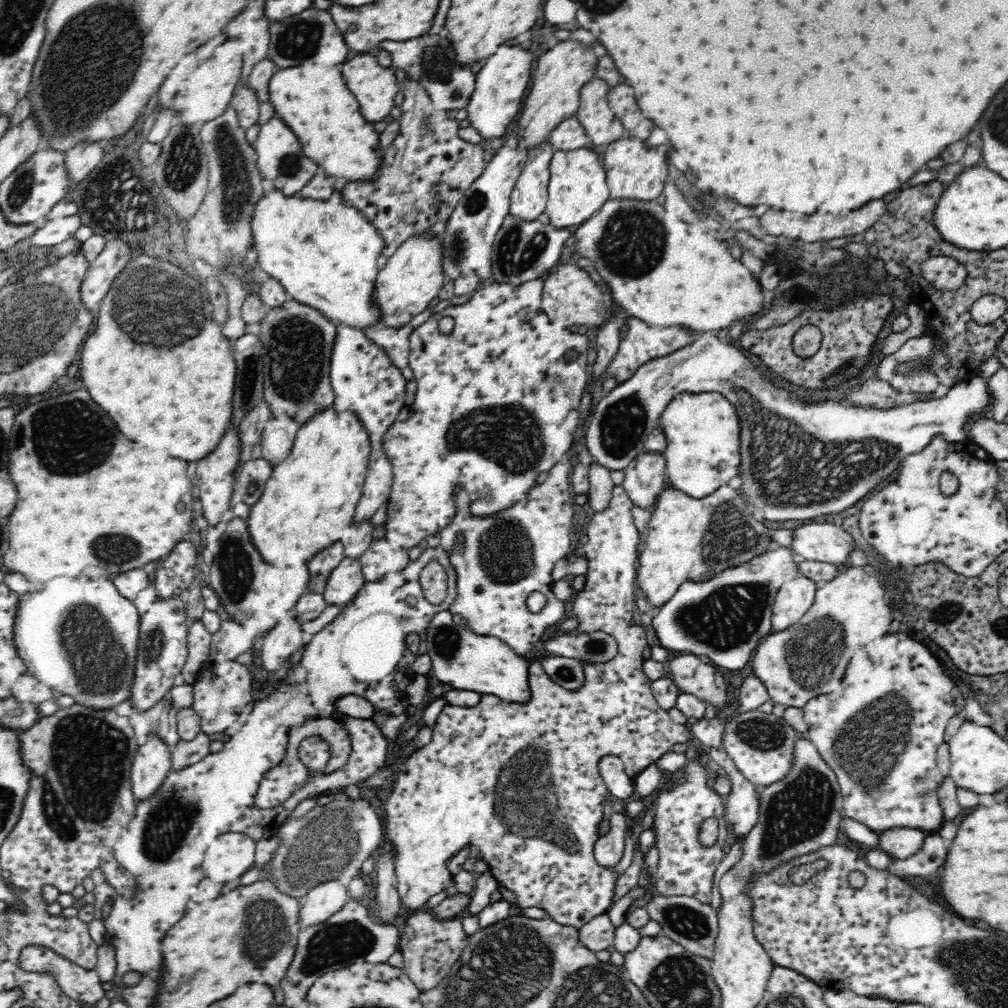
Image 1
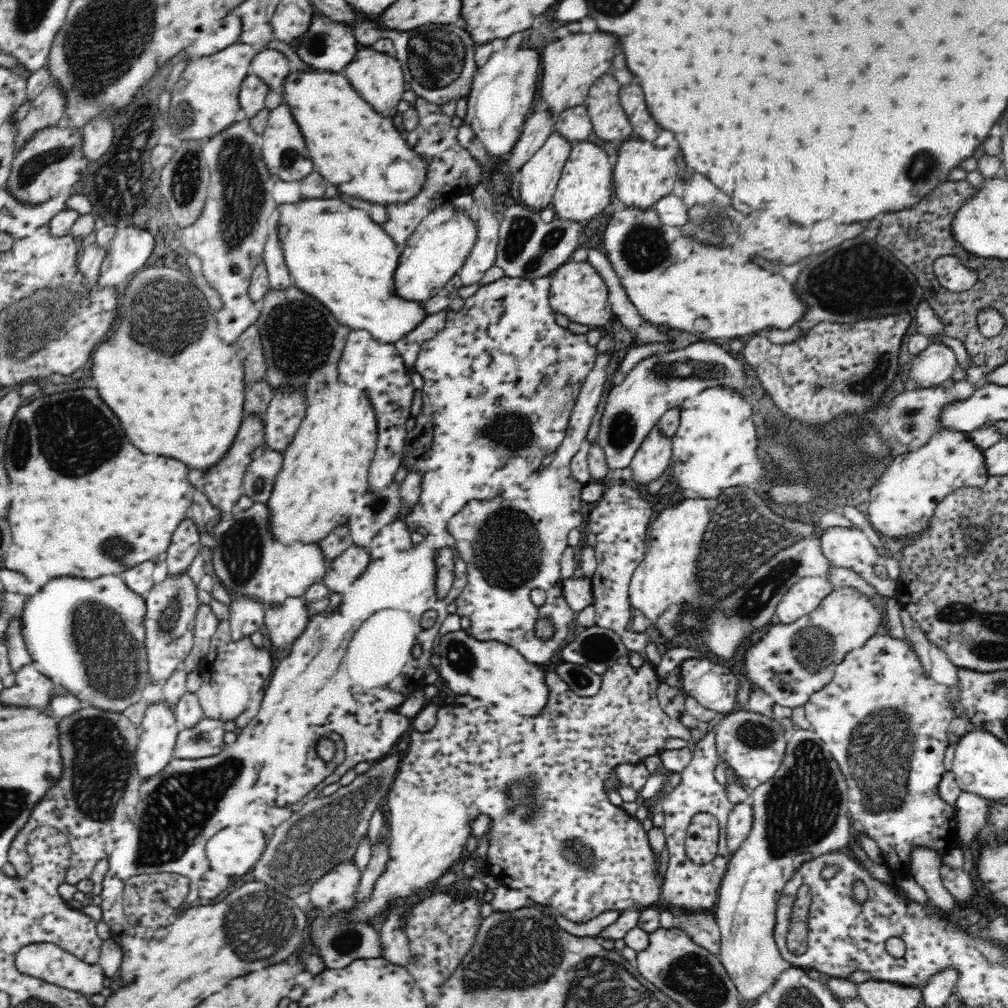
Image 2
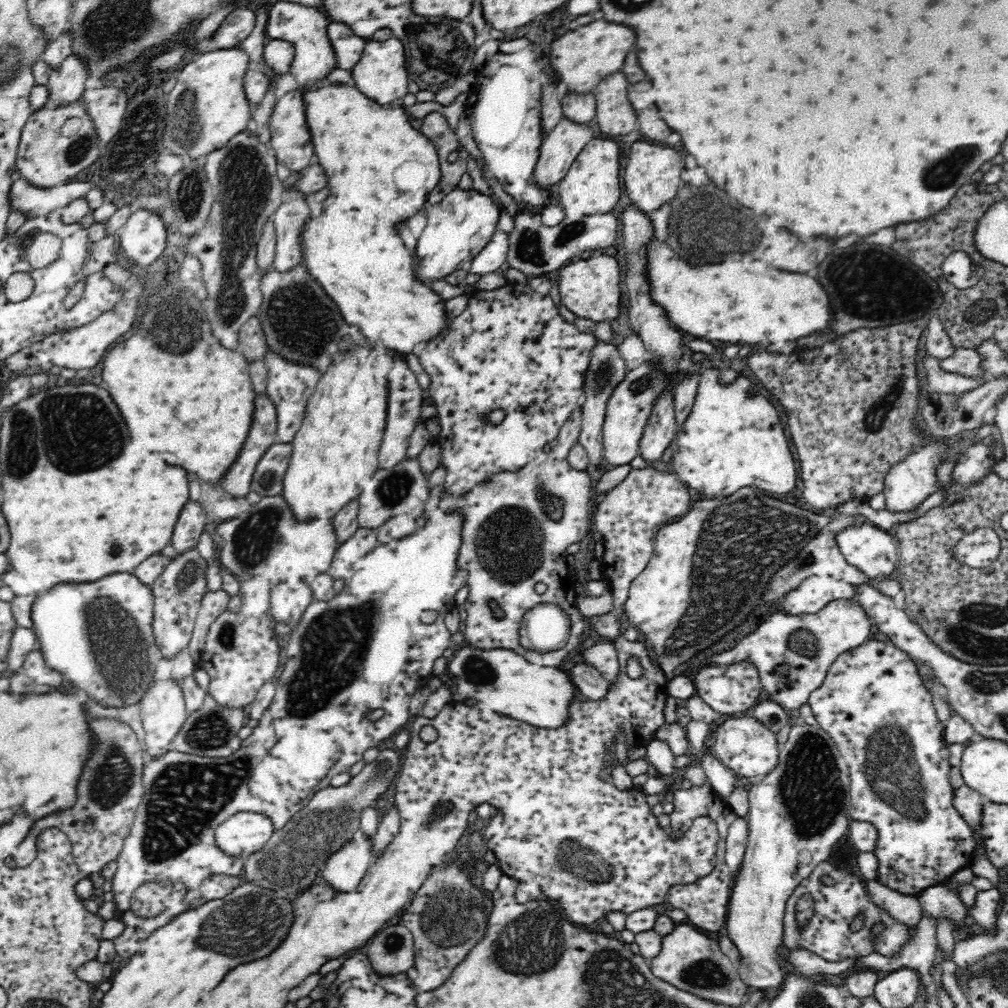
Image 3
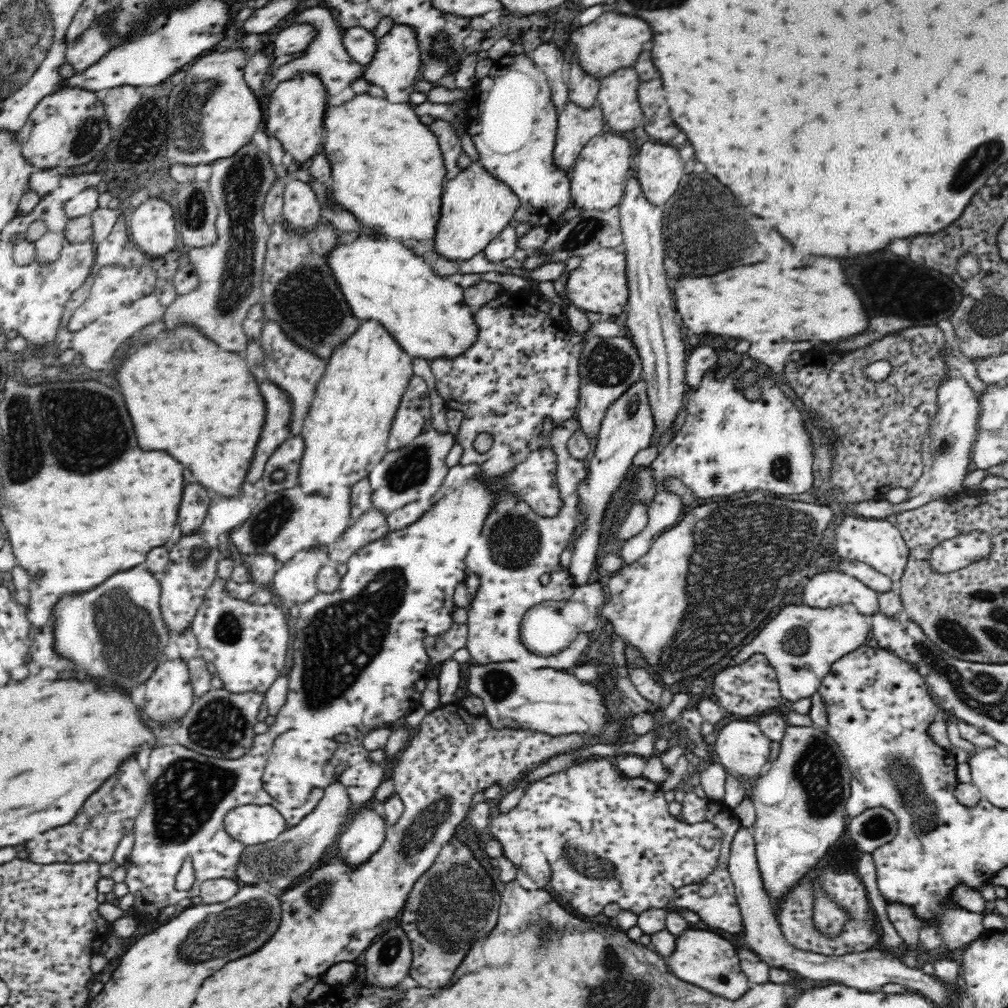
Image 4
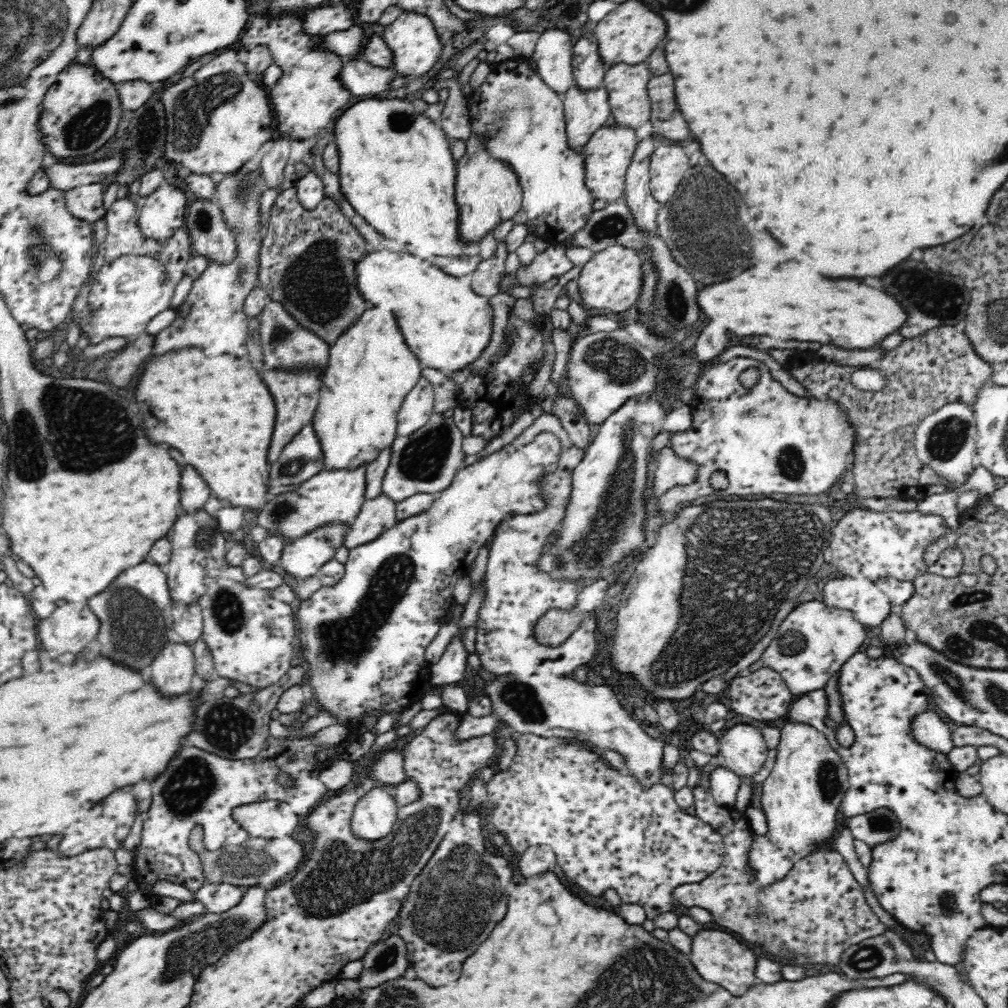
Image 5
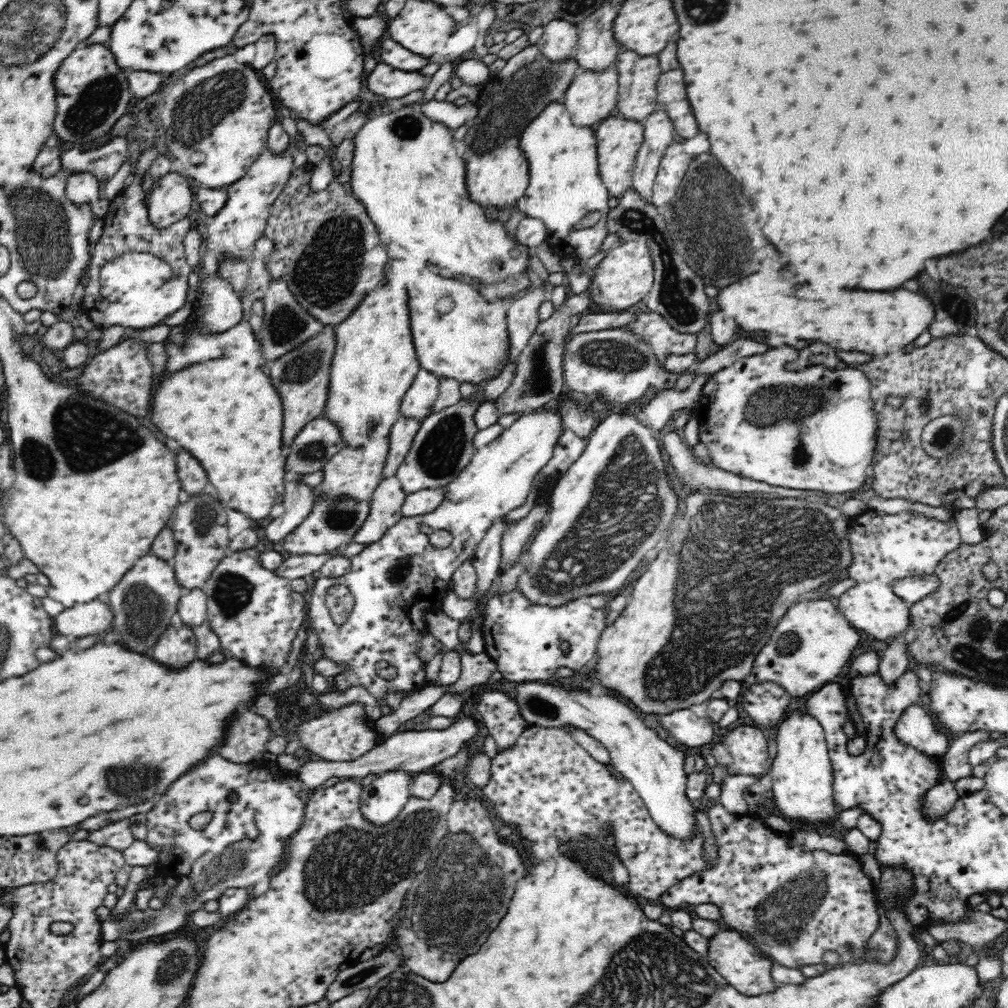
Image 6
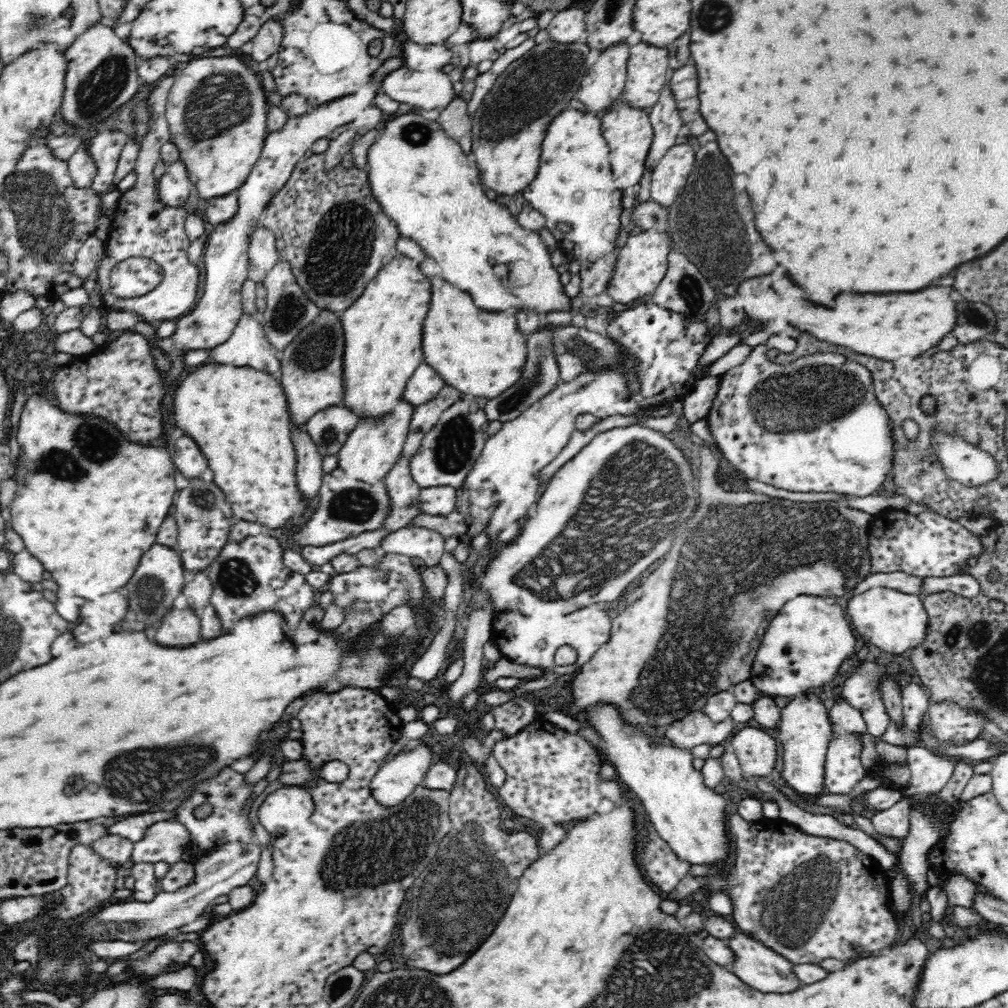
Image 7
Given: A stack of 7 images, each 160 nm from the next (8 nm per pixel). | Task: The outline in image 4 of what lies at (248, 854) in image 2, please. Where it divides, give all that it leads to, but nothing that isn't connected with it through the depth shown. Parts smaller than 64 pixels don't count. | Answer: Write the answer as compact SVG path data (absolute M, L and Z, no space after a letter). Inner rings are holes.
M272 805L237 806L224 818L224 831L246 847L274 841L287 828L284 818Z

